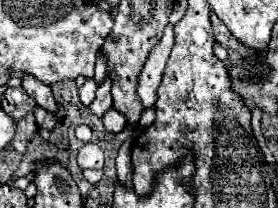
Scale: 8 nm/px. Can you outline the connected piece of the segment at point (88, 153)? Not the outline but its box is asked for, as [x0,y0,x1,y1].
[78,142,104,168]

